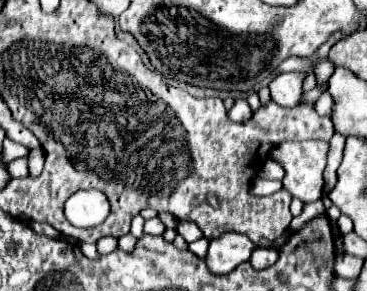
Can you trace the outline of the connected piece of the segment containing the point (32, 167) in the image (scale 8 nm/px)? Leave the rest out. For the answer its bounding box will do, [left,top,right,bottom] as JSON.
[28,148,45,177]

